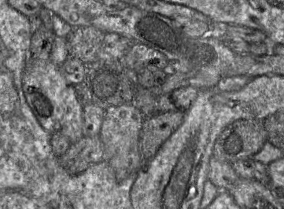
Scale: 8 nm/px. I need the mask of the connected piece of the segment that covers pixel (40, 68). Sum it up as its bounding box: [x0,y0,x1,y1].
[22,58,83,143]

